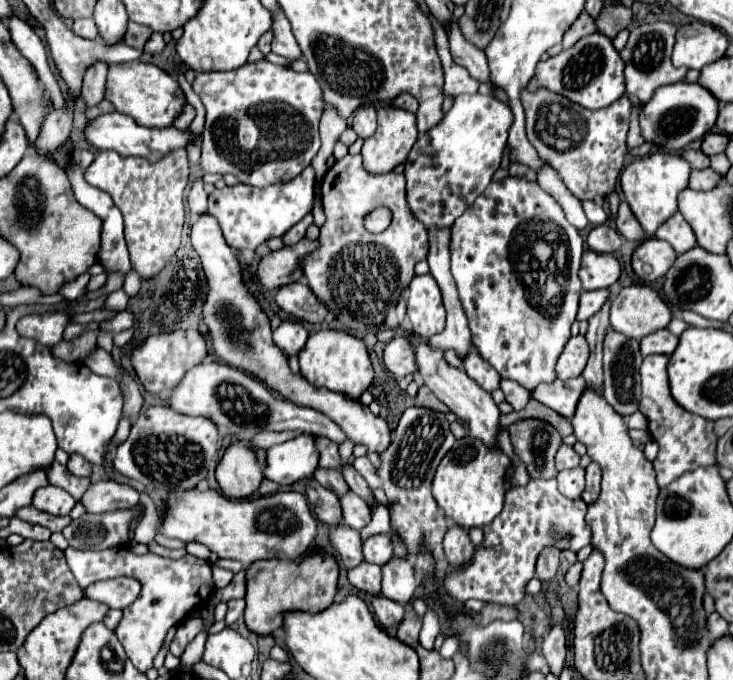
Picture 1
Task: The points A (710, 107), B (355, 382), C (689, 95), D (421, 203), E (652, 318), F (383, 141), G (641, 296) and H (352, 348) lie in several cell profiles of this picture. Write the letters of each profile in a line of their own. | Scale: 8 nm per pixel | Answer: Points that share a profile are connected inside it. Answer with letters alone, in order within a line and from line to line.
A C
B H
D
E G
F

